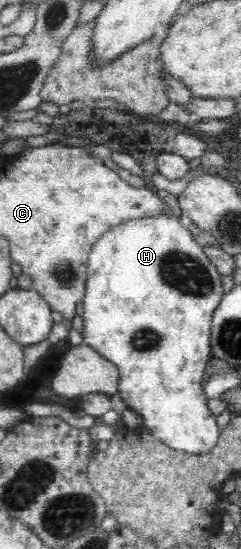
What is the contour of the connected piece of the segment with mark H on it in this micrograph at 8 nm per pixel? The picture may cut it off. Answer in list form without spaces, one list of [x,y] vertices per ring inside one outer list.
[[[155,214],[151,217],[132,219],[129,222],[118,223],[117,226],[111,227],[109,231],[95,243],[89,257],[89,263],[86,271],[86,290],[83,296],[83,343],[91,346],[98,351],[105,359],[112,361],[119,370],[121,378],[119,381],[119,395],[127,408],[135,411],[143,419],[142,425],[145,426],[155,437],[171,446],[180,453],[185,454],[206,454],[217,445],[217,438],[221,429],[217,424],[216,415],[209,409],[207,404],[208,397],[204,391],[204,369],[213,357],[210,344],[211,322],[214,317],[215,308],[222,301],[224,296],[223,287],[221,286],[222,274],[211,263],[211,260],[203,252],[204,246],[201,245],[195,236],[187,229],[187,221],[179,221],[177,214]]]

